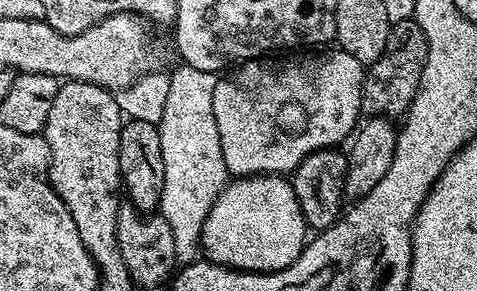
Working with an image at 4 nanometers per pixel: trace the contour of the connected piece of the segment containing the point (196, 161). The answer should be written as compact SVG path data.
M185 63L179 66L169 74L168 99L157 126L164 159L160 215L172 227L177 264L183 266L199 260L202 224L214 200L226 188L228 174L220 147L220 131L216 131L216 115L212 111L212 91L216 91L219 74L200 71Z

